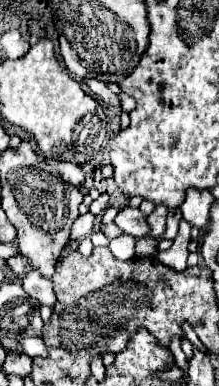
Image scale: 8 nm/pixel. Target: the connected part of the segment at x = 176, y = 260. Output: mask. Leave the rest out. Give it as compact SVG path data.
M186 220L180 222L180 230L178 230L178 236L174 238L174 244L172 248L164 250L164 252L158 252L158 260L178 272L182 272L186 268L186 258L188 258L188 244L190 244L190 224Z

